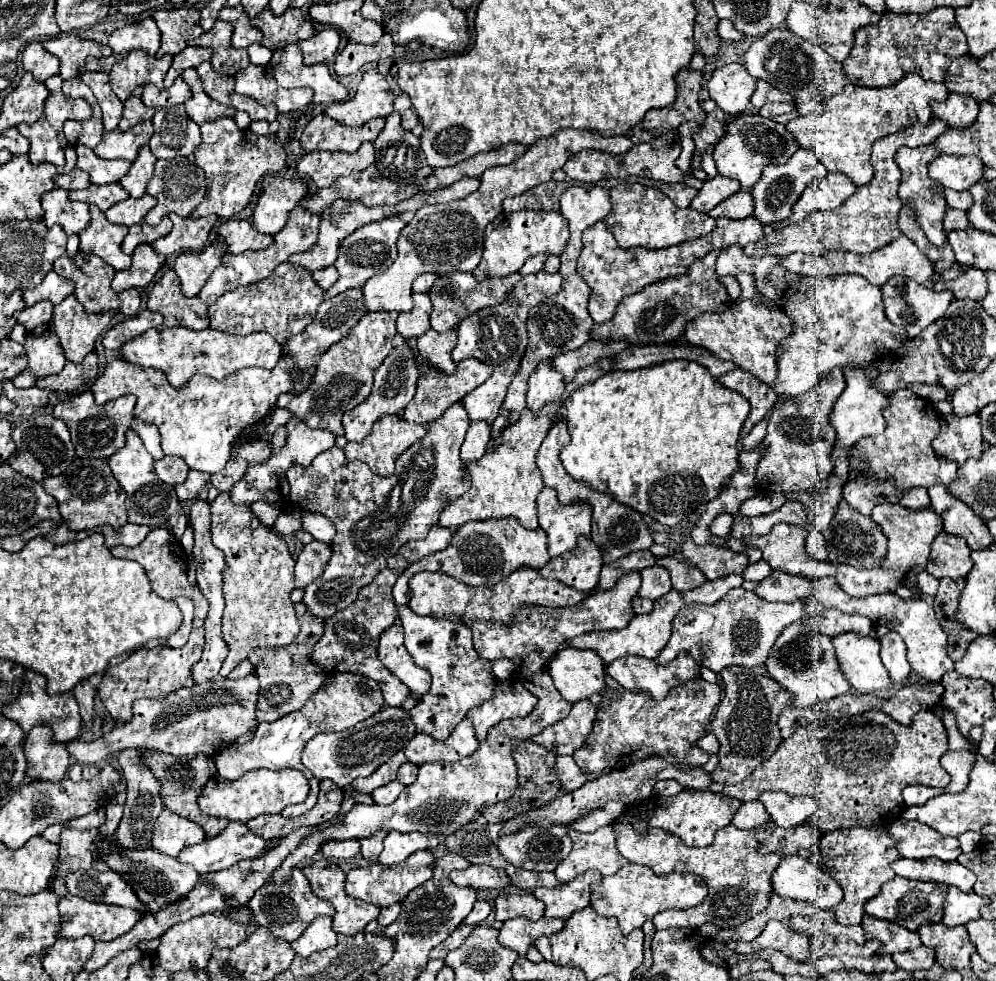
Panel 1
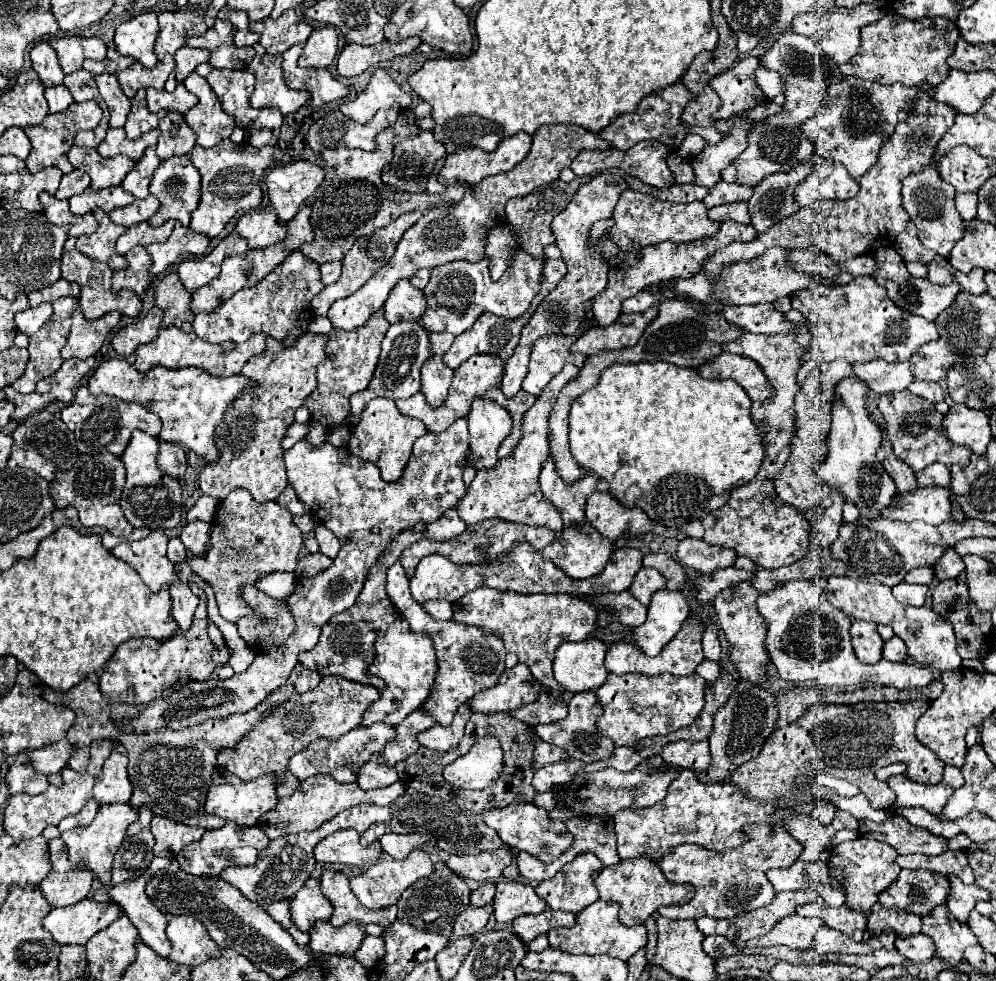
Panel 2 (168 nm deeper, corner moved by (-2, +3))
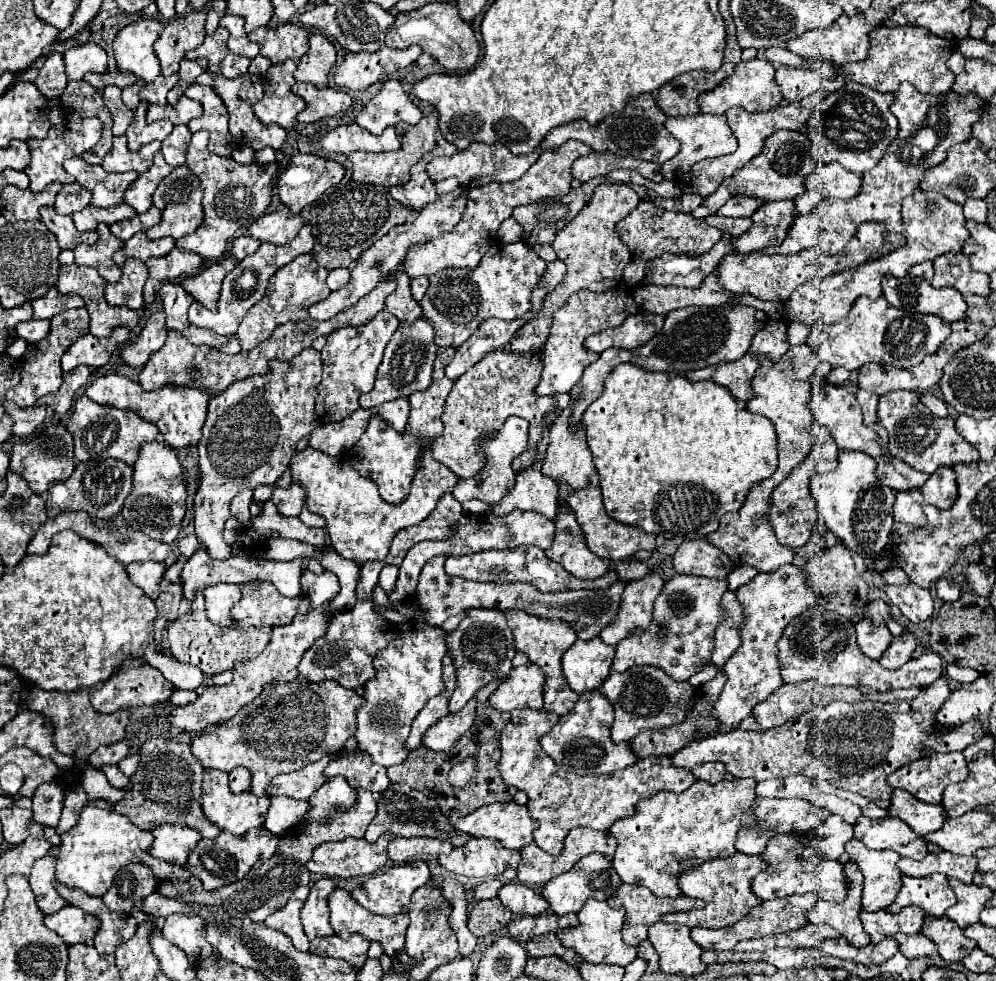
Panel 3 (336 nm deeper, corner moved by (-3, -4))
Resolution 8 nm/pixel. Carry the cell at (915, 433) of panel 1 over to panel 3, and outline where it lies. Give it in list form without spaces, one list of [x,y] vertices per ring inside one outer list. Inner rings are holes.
[[[890,391],[880,397],[878,421],[886,427],[890,435],[890,455],[908,463],[916,471],[934,473],[938,467],[952,467],[954,463],[978,461],[978,451],[966,443],[954,429],[952,417],[936,417],[932,411],[920,403],[914,391]]]

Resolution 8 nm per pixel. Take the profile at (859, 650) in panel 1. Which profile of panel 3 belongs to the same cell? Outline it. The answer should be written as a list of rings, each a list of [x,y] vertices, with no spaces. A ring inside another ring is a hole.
[[[860,619],[854,627],[856,627],[856,639],[858,639],[860,651],[866,657],[878,661],[880,655],[886,651],[886,647],[892,641],[888,627],[874,627],[870,619]]]

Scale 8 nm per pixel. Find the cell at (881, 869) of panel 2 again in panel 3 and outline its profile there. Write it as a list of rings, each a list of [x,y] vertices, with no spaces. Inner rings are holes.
[[[858,839],[846,843],[846,853],[864,875],[862,907],[878,911],[894,903],[902,883],[902,873],[896,867],[900,855],[894,855],[894,851],[870,851]]]

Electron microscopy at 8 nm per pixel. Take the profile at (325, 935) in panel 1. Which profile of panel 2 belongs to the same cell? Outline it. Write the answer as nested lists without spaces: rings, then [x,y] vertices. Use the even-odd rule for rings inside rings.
[[[315,922],[309,934],[311,950],[321,954],[353,954],[365,938],[365,932],[357,922],[349,922],[341,928],[331,926],[329,922]]]

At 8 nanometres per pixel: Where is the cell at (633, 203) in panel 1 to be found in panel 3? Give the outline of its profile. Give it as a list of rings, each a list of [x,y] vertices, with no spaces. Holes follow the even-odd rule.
[[[640,201],[634,211],[628,213],[618,225],[616,233],[622,239],[622,243],[628,245],[632,257],[650,261],[662,253],[684,253],[684,255],[702,255],[710,251],[720,239],[722,231],[706,225],[704,219],[696,219],[690,213],[674,213],[654,207],[650,201]]]

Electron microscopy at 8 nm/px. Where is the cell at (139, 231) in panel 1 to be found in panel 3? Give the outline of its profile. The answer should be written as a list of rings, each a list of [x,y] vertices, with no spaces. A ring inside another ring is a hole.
[[[140,231],[138,235],[130,237],[112,259],[114,259],[114,263],[118,267],[122,267],[128,257],[134,257],[138,261],[146,261],[148,257],[162,257],[162,255],[170,253],[172,247],[174,247],[174,239],[172,237],[164,237],[164,239],[152,241],[152,239],[146,237],[146,233]]]

